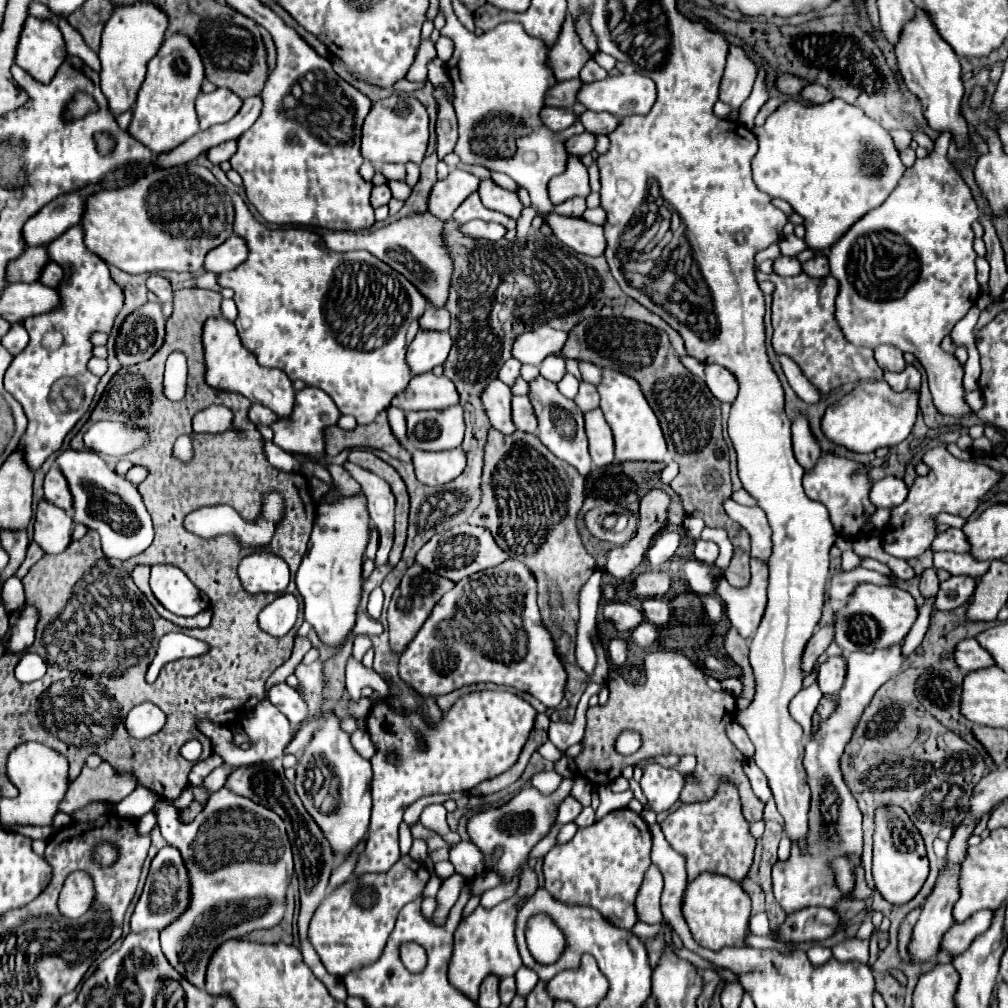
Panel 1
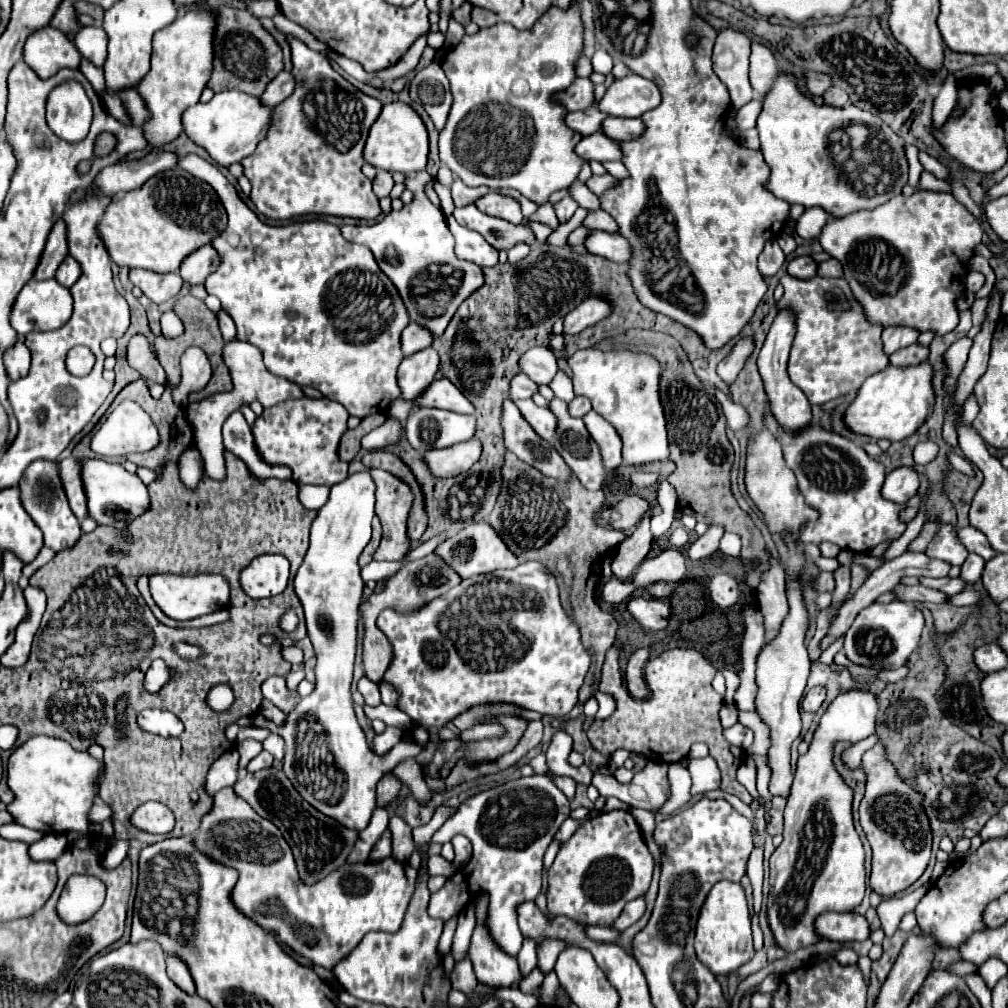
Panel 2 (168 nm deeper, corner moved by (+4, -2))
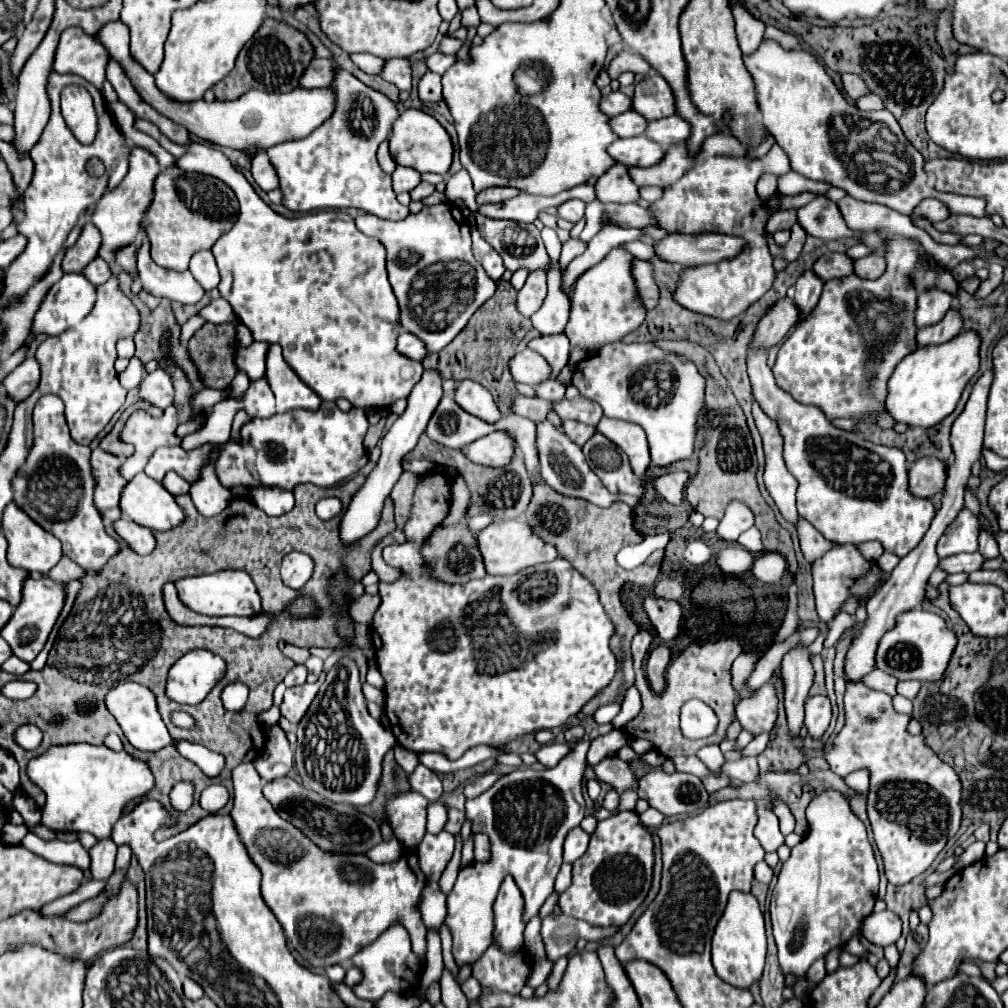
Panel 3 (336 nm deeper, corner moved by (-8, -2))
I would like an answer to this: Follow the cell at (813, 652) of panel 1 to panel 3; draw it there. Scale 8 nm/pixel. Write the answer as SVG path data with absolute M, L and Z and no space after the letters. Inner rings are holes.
M956 554L956 556L948 556L948 558L942 558L938 568L942 568L946 574L958 574L958 572L974 572L974 570L980 570L984 558L980 558L980 554Z

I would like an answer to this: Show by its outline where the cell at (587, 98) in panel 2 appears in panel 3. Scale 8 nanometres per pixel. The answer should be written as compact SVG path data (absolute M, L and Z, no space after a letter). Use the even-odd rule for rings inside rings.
M612 92L612 94L600 98L600 110L602 110L606 116L622 114L622 112L630 110L630 104L632 104L630 98L624 96L622 92Z

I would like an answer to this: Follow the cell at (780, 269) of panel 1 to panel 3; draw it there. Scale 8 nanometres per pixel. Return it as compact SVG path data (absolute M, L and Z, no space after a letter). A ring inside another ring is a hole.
M828 252L814 262L812 270L820 280L826 282L826 280L832 280L832 278L842 278L842 276L852 274L852 260L846 254Z

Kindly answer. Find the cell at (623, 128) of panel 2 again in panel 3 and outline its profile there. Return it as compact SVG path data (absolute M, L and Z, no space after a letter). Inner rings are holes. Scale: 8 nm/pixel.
M674 114L674 116L668 116L668 118L648 122L644 134L646 134L646 138L652 138L660 146L668 148L672 144L684 142L688 138L688 134L690 134L690 126L680 116Z

